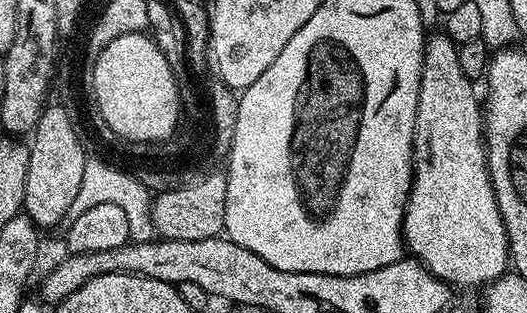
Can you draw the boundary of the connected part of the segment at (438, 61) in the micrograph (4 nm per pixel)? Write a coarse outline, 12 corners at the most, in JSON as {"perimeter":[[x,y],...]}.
{"perimeter":[[424,41],[407,251],[445,284],[509,271],[482,100]]}

